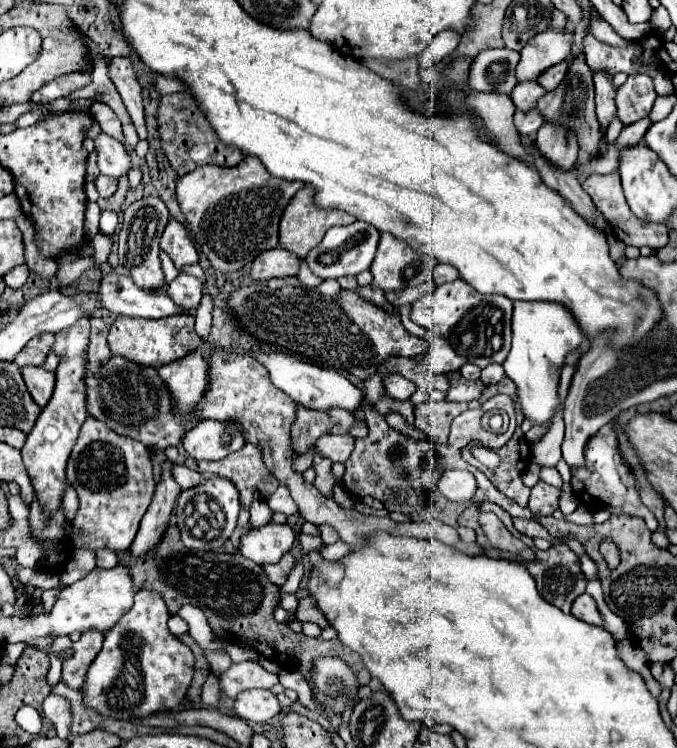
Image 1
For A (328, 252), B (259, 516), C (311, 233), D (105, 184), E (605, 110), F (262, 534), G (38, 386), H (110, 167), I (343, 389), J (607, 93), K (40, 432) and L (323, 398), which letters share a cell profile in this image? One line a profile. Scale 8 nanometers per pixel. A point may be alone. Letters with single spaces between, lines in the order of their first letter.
A
B
C
D
E J
F
G
H
I L
K

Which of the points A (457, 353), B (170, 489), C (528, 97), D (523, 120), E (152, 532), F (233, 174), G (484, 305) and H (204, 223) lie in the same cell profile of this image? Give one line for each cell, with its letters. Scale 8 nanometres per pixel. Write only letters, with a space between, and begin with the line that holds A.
A G
B E
C
D
F H

